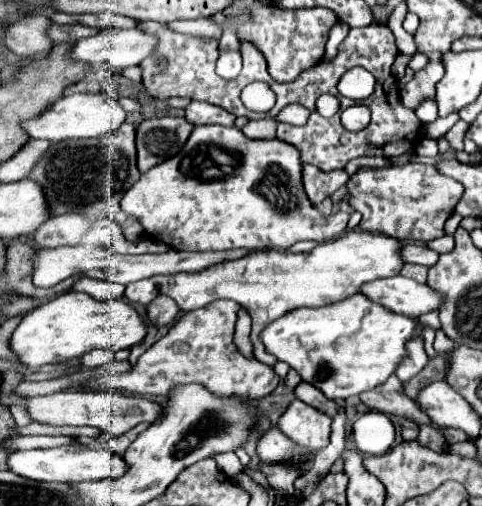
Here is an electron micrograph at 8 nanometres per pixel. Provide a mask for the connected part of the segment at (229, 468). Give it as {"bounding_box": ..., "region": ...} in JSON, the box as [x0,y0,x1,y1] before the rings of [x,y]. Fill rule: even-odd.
{"bounding_box":[214,453,242,477],"region":[[[236,453],[216,455],[214,459],[216,459],[216,463],[218,463],[218,469],[220,469],[224,475],[228,475],[228,477],[234,477],[234,475],[238,475],[238,473],[242,471],[242,463],[238,461]]]}

